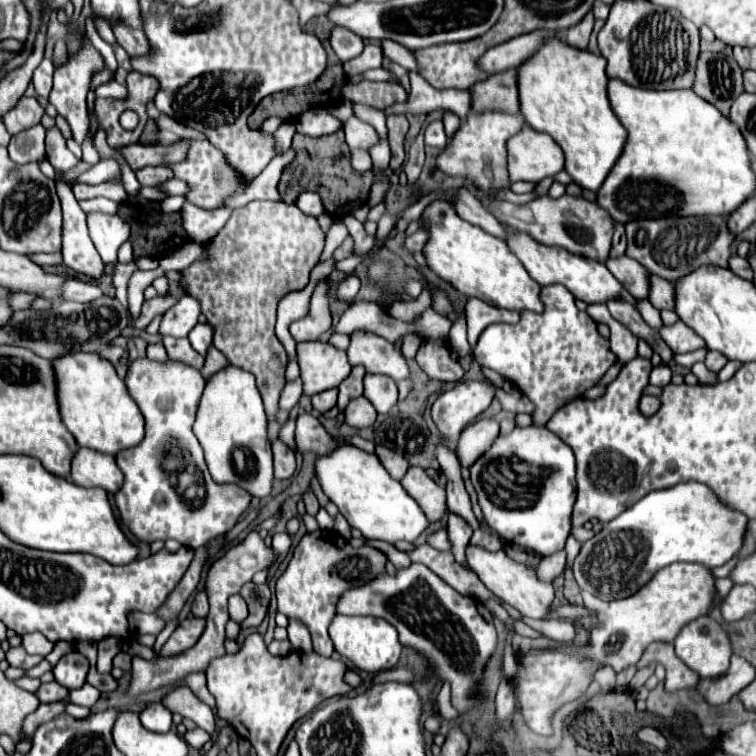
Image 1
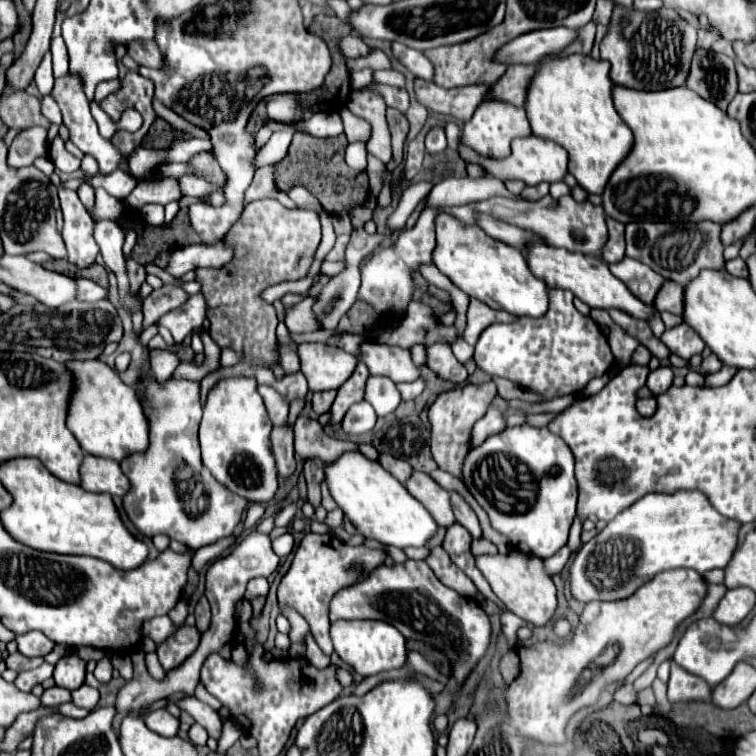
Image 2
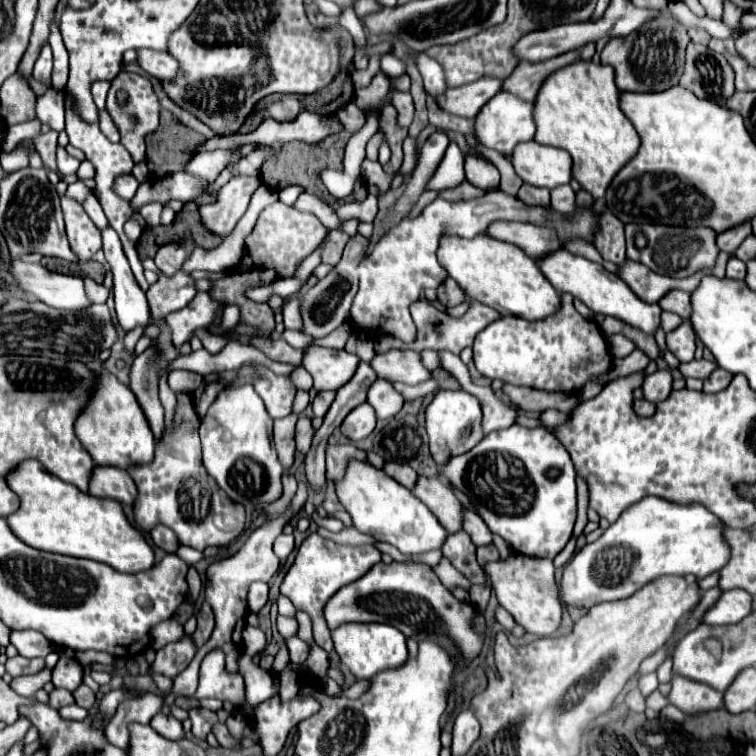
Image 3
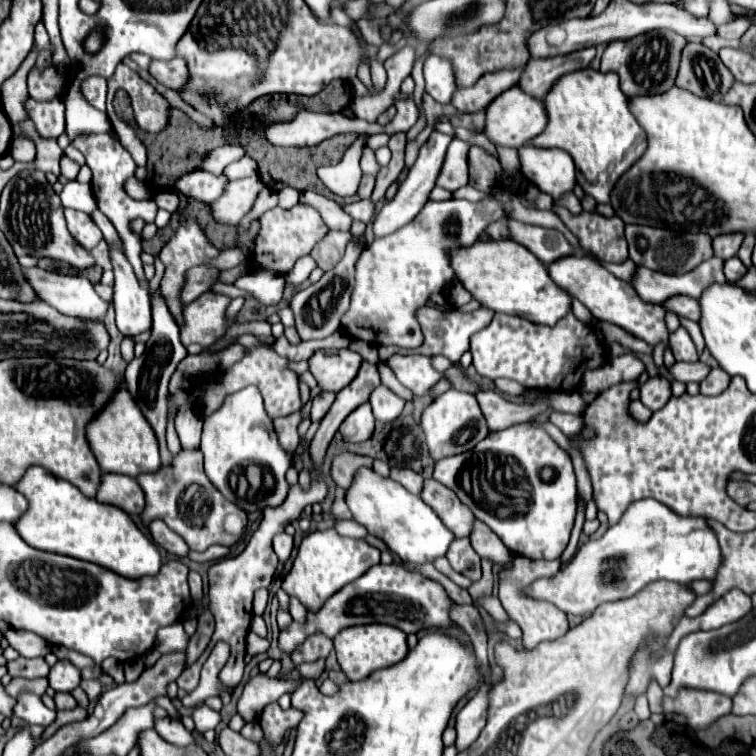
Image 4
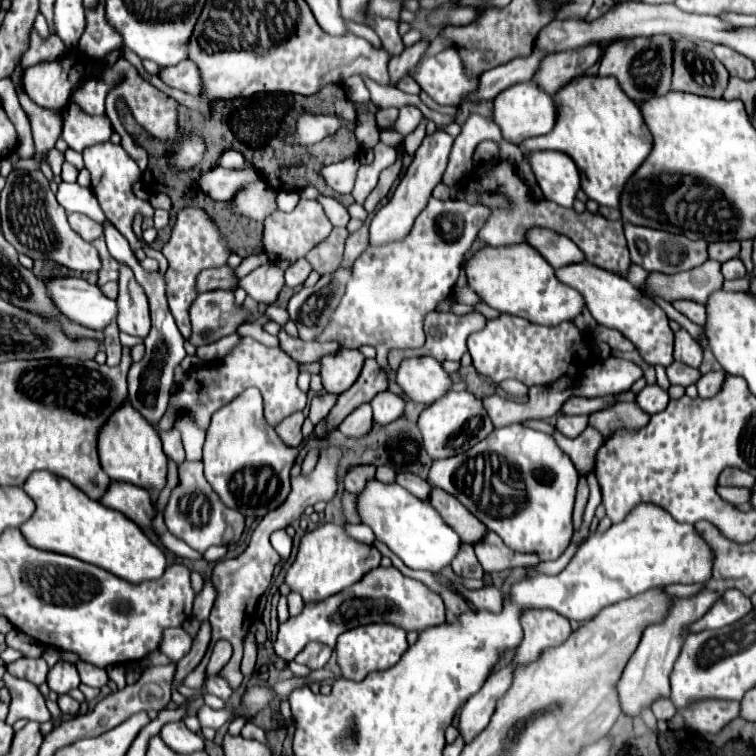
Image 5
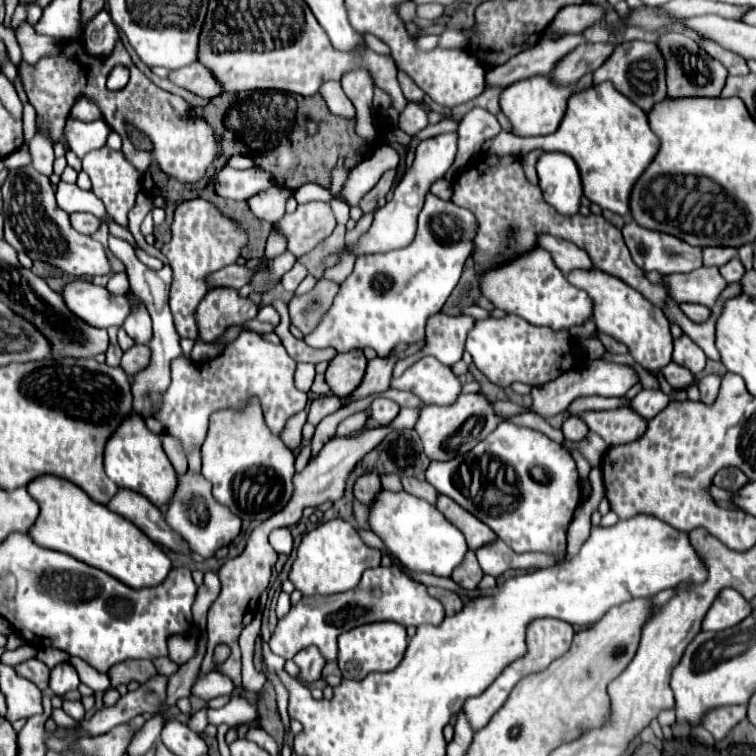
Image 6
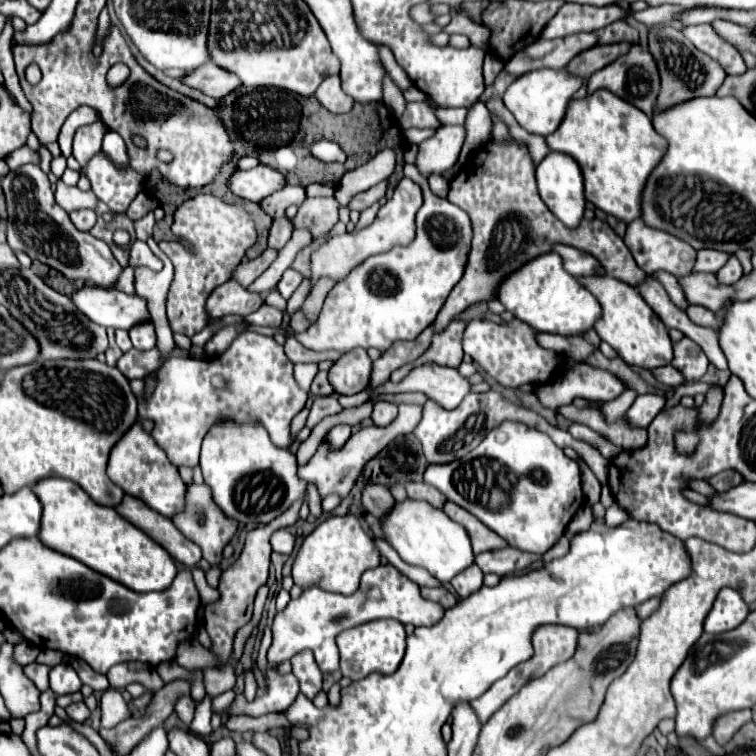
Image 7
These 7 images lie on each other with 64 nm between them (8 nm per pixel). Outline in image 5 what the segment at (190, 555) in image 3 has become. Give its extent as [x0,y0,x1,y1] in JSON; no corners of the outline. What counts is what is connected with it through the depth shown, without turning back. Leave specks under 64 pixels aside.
[202,546,227,562]

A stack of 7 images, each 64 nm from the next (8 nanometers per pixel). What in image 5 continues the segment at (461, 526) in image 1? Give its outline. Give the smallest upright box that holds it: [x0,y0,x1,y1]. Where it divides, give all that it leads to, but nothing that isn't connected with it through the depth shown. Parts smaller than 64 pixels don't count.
[452,544,484,578]

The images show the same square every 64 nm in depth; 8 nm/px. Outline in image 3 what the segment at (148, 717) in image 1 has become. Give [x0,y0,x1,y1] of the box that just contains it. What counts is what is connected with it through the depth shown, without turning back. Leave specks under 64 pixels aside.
[150,712,184,740]

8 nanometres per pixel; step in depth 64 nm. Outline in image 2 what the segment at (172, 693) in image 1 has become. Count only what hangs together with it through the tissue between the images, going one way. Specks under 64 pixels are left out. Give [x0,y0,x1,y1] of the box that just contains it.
[176,696,222,738]

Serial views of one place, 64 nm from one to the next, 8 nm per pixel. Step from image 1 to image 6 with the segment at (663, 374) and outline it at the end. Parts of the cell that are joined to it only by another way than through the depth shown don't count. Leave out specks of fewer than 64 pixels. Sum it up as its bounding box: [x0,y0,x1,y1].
[632,390,670,420]

